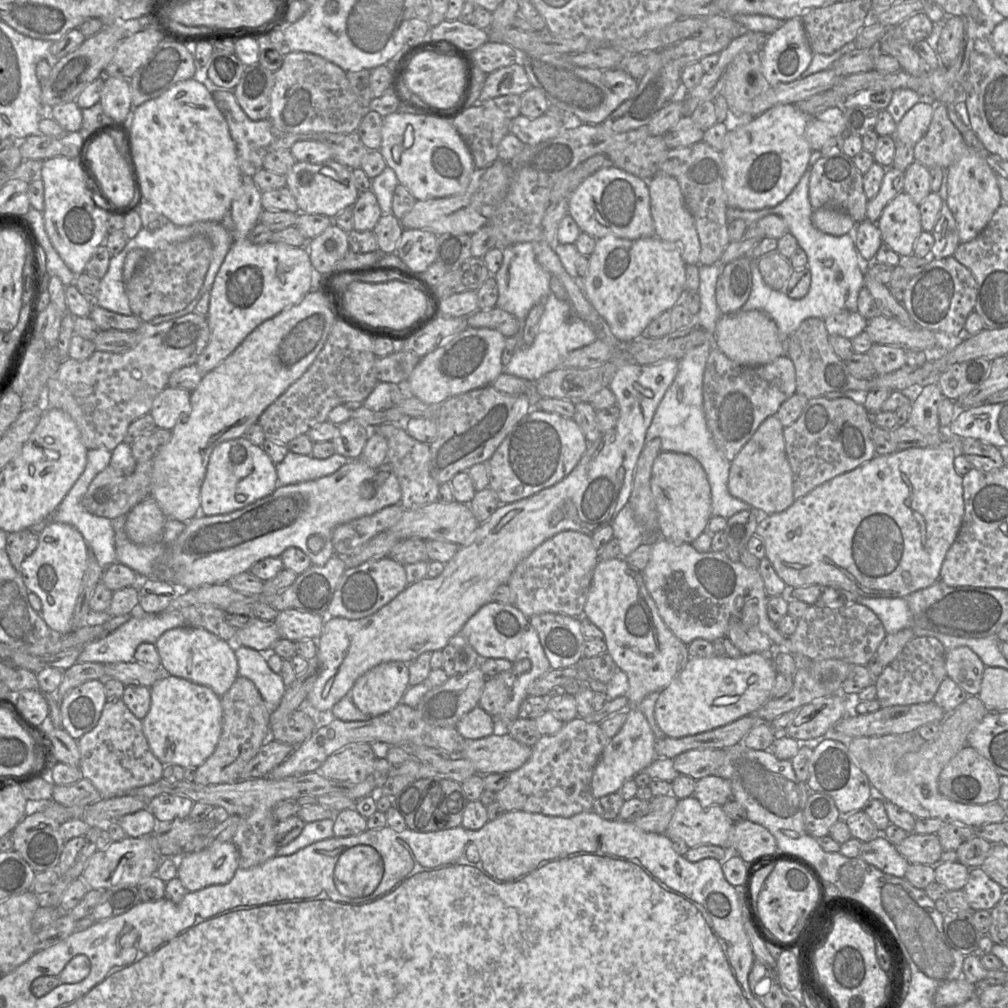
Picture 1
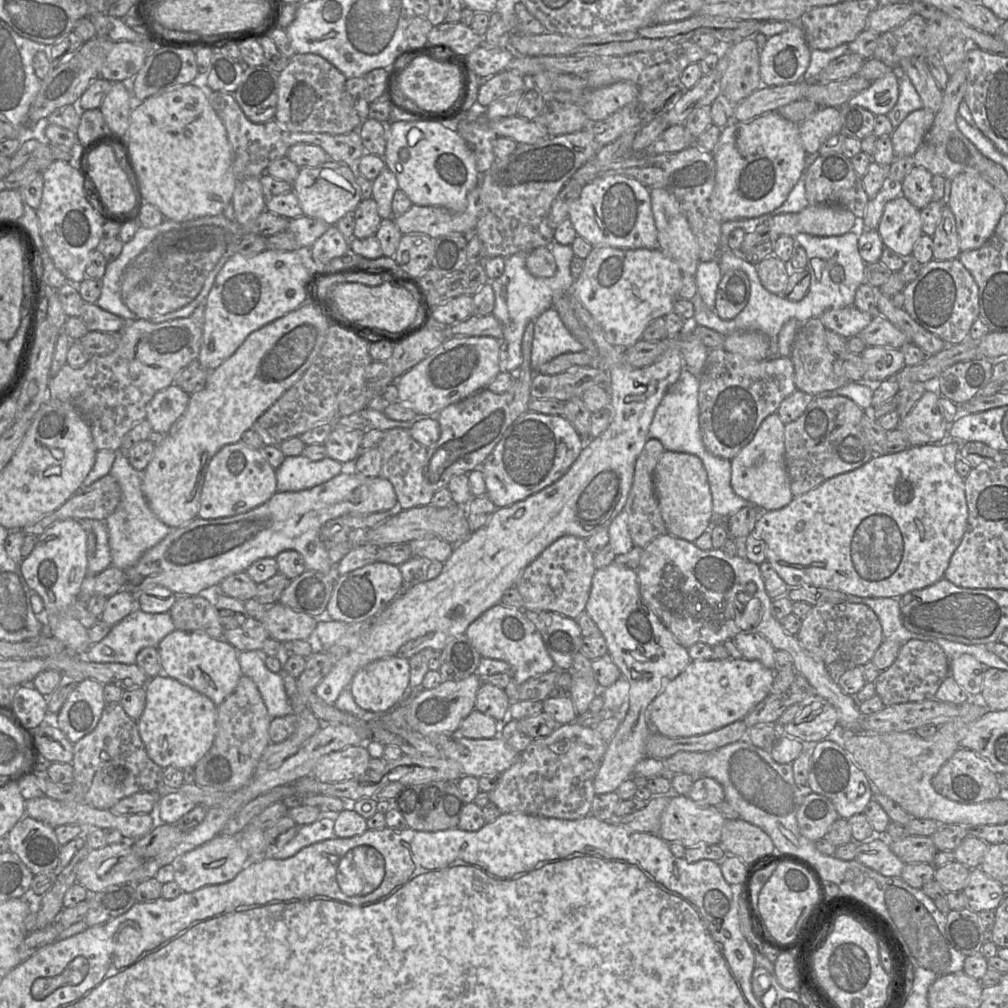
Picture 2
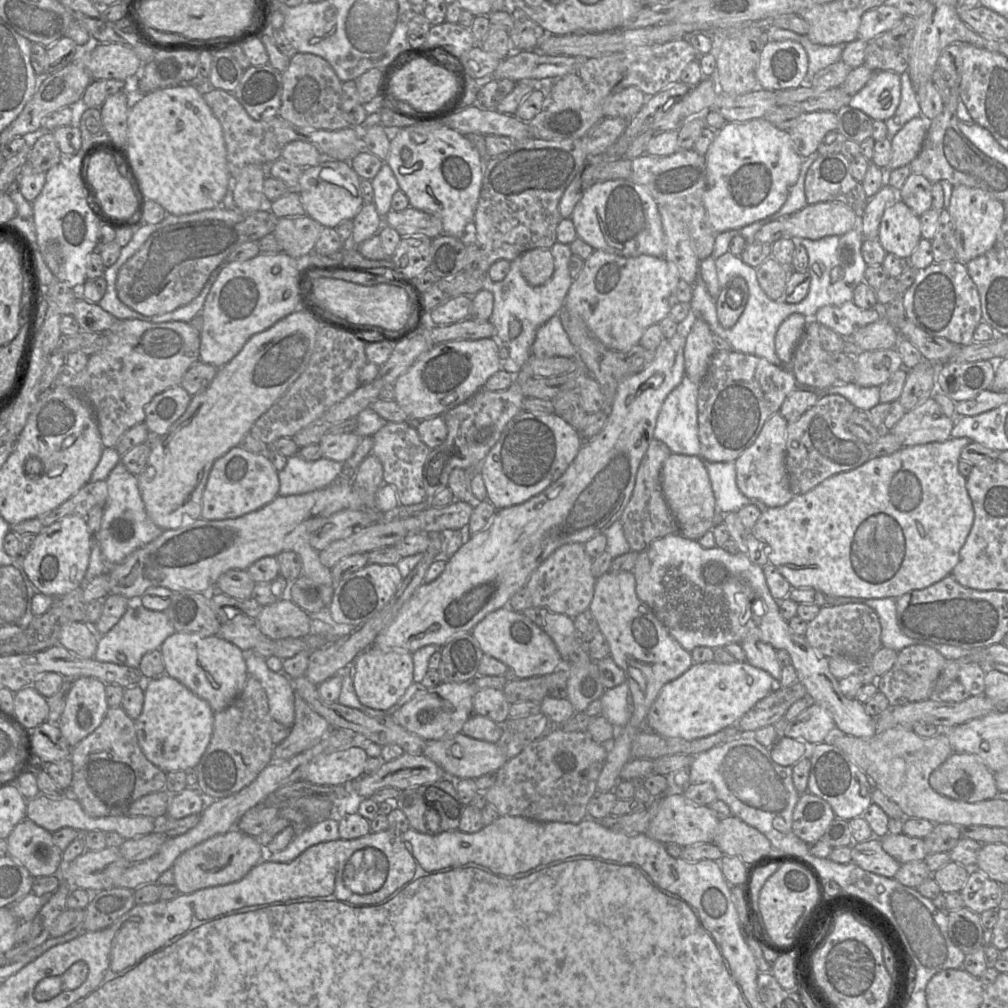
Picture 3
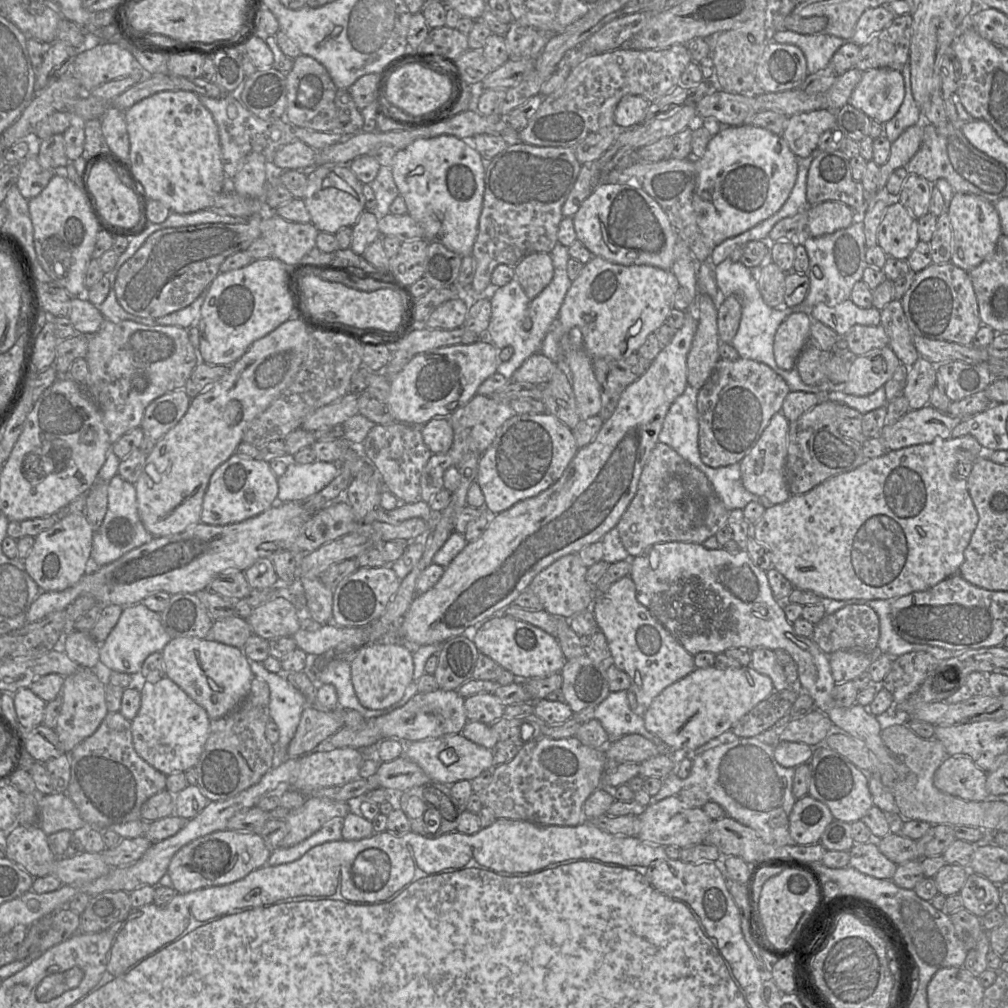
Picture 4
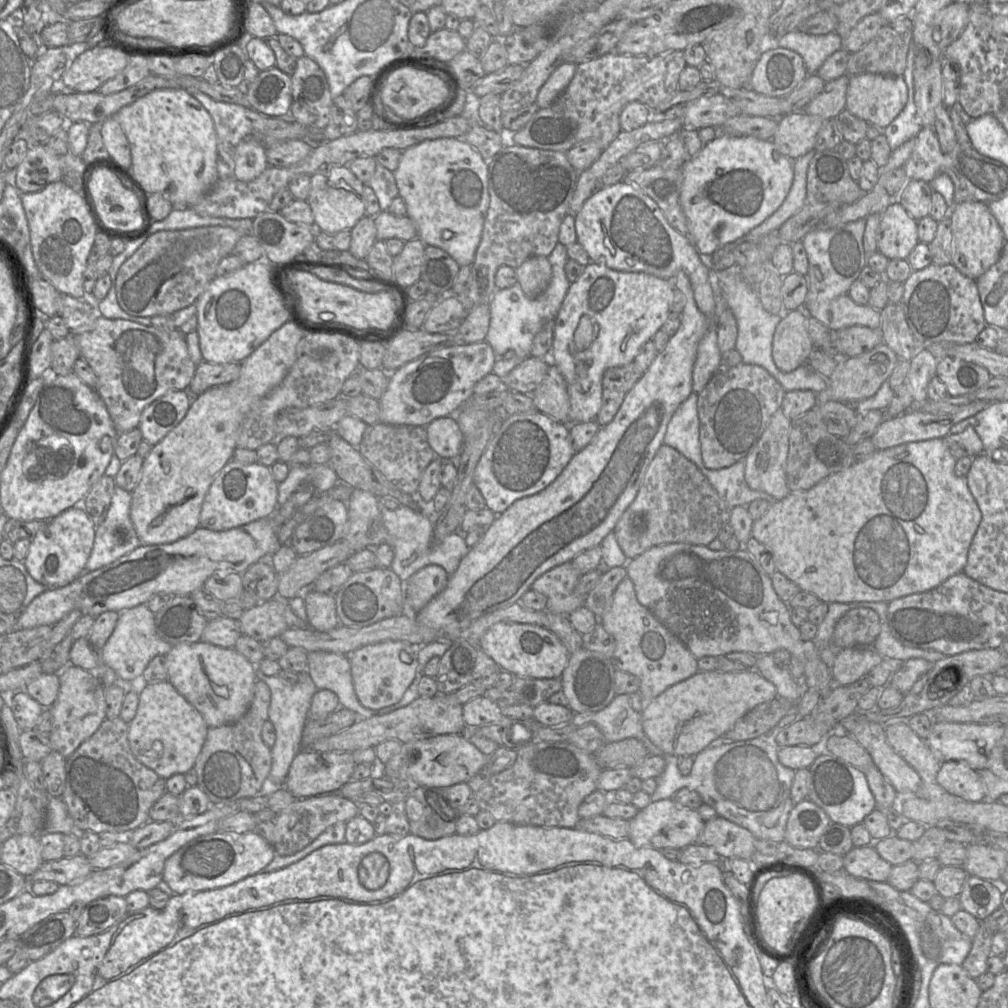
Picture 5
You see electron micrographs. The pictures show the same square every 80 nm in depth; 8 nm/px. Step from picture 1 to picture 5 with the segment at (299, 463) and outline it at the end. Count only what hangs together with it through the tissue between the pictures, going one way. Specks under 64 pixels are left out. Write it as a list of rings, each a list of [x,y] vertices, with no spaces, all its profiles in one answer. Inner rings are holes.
[[[329,463],[310,464],[306,467],[290,467],[287,478],[278,483],[278,506],[284,504],[291,494],[304,482],[310,482],[316,489],[316,495],[329,494],[346,504],[353,487],[339,481],[335,470]]]

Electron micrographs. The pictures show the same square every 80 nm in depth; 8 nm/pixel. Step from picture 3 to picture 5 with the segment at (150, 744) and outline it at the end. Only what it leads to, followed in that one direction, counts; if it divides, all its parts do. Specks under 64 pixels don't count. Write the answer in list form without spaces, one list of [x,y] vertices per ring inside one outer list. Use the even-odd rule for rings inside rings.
[[[168,680],[142,683],[137,685],[137,690],[139,704],[136,715],[128,727],[128,741],[133,755],[139,762],[165,780],[174,774],[185,775],[195,765],[209,727],[200,712]]]

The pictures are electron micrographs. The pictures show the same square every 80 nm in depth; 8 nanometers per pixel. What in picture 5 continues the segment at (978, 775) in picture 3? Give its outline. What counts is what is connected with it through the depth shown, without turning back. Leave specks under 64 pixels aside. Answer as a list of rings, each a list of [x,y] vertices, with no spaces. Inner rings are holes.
[[[965,761],[943,762],[937,783],[949,794],[970,802],[985,800],[985,784],[976,770]]]

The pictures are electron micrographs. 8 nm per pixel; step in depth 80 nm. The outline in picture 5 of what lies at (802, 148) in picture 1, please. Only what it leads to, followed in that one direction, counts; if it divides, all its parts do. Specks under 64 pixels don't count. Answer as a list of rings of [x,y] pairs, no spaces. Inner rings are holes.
[[[719,133],[715,139],[705,144],[697,155],[695,155],[694,157],[690,157],[686,162],[684,162],[680,169],[683,176],[683,182],[680,192],[680,204],[686,216],[687,226],[689,230],[688,238],[695,245],[698,252],[702,256],[712,256],[718,249],[722,248],[728,243],[734,242],[740,237],[743,237],[753,228],[762,224],[782,205],[790,191],[794,179],[793,160],[783,155],[778,150],[773,141],[761,140],[753,136],[735,137],[721,133]]]

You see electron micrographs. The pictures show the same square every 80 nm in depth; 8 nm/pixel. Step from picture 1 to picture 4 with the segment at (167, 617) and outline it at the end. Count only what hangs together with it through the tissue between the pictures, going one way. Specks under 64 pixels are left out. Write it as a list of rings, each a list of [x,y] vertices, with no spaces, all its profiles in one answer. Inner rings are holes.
[[[143,603],[124,606],[121,616],[107,639],[100,644],[101,671],[118,671],[138,676],[144,660],[154,652],[162,652],[172,637],[164,629],[161,615]]]

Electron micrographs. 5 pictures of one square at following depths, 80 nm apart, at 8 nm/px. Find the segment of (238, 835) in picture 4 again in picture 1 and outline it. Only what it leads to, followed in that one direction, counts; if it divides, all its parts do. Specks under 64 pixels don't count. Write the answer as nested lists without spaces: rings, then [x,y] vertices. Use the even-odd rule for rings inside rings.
[[[232,841],[215,843],[199,852],[181,855],[177,878],[187,892],[210,885],[226,884],[239,868],[239,852]]]

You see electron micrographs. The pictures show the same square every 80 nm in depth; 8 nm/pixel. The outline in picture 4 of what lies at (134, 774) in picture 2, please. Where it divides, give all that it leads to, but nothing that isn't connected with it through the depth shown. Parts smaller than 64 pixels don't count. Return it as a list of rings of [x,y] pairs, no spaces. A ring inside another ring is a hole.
[[[120,711],[108,712],[97,730],[70,753],[70,780],[66,794],[91,828],[105,829],[141,819],[143,803],[166,789],[166,775],[153,768],[135,751],[131,721]]]

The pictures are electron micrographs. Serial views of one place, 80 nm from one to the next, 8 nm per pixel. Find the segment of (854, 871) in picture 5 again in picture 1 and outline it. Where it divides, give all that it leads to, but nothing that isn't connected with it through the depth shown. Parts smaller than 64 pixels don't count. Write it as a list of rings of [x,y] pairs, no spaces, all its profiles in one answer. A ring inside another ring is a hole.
[[[878,831],[875,839],[862,843],[859,857],[885,874],[899,878],[905,876],[909,866],[909,862],[898,853],[896,846],[886,839],[883,831]]]

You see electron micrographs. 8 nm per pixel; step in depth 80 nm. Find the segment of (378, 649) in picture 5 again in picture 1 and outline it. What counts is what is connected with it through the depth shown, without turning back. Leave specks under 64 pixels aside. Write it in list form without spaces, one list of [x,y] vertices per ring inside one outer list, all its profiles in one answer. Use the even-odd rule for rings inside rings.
[[[387,662],[360,676],[350,691],[350,697],[361,712],[376,717],[395,708],[409,687],[408,664]]]

